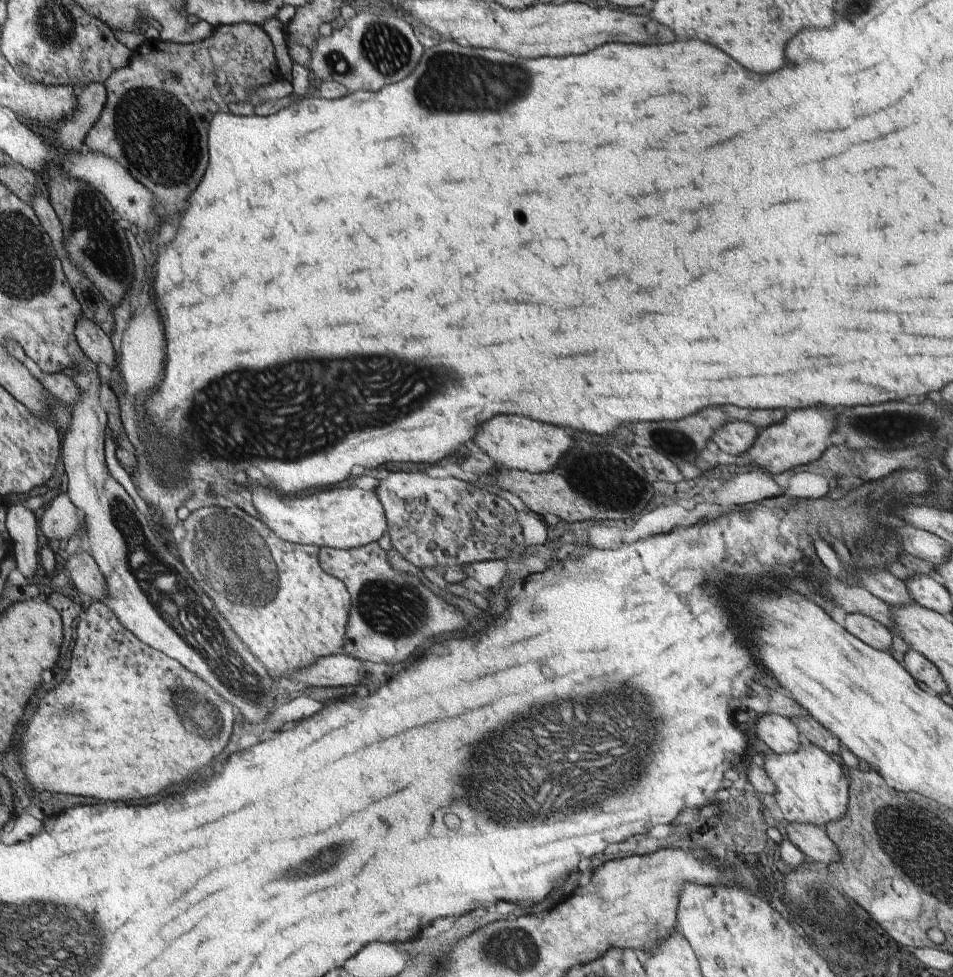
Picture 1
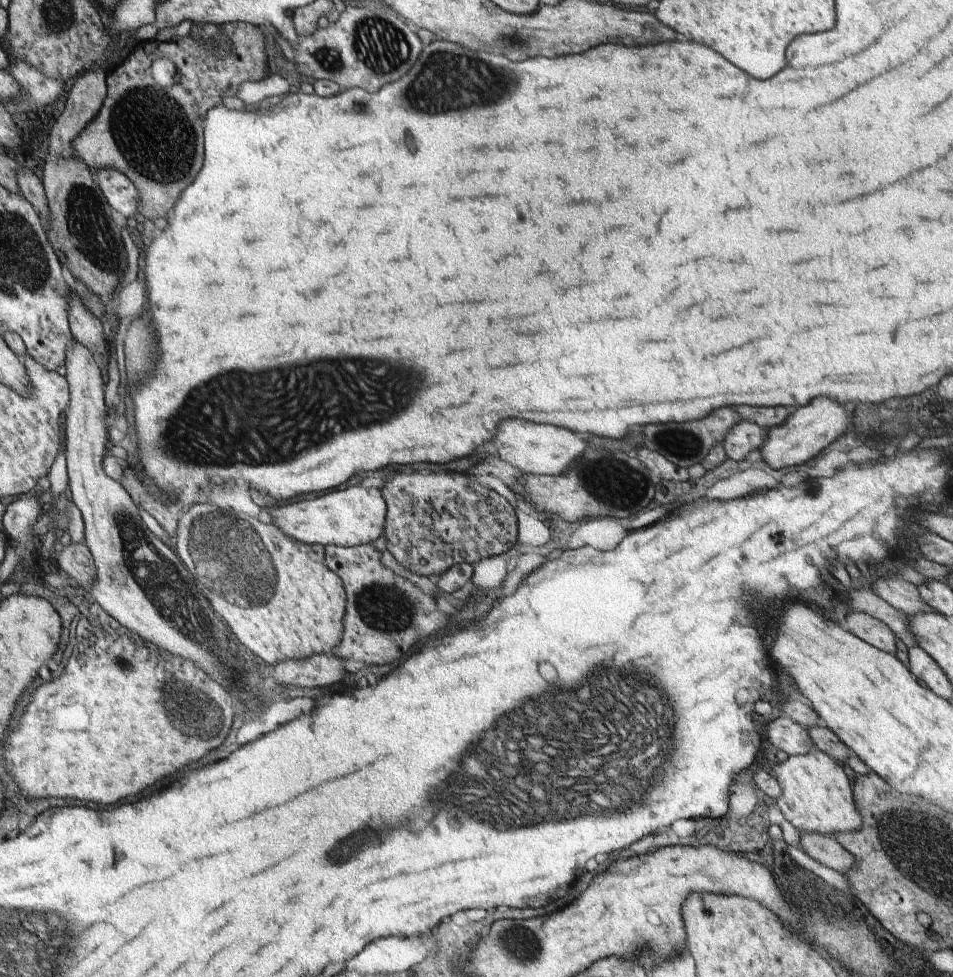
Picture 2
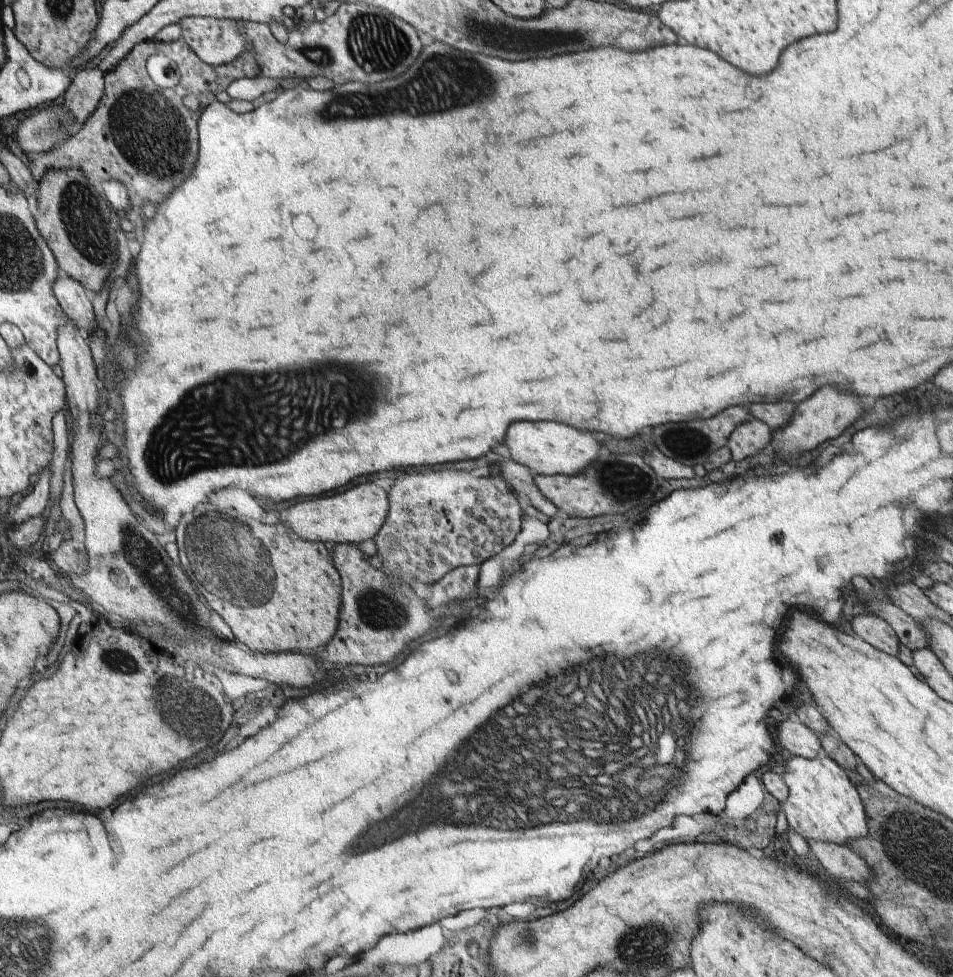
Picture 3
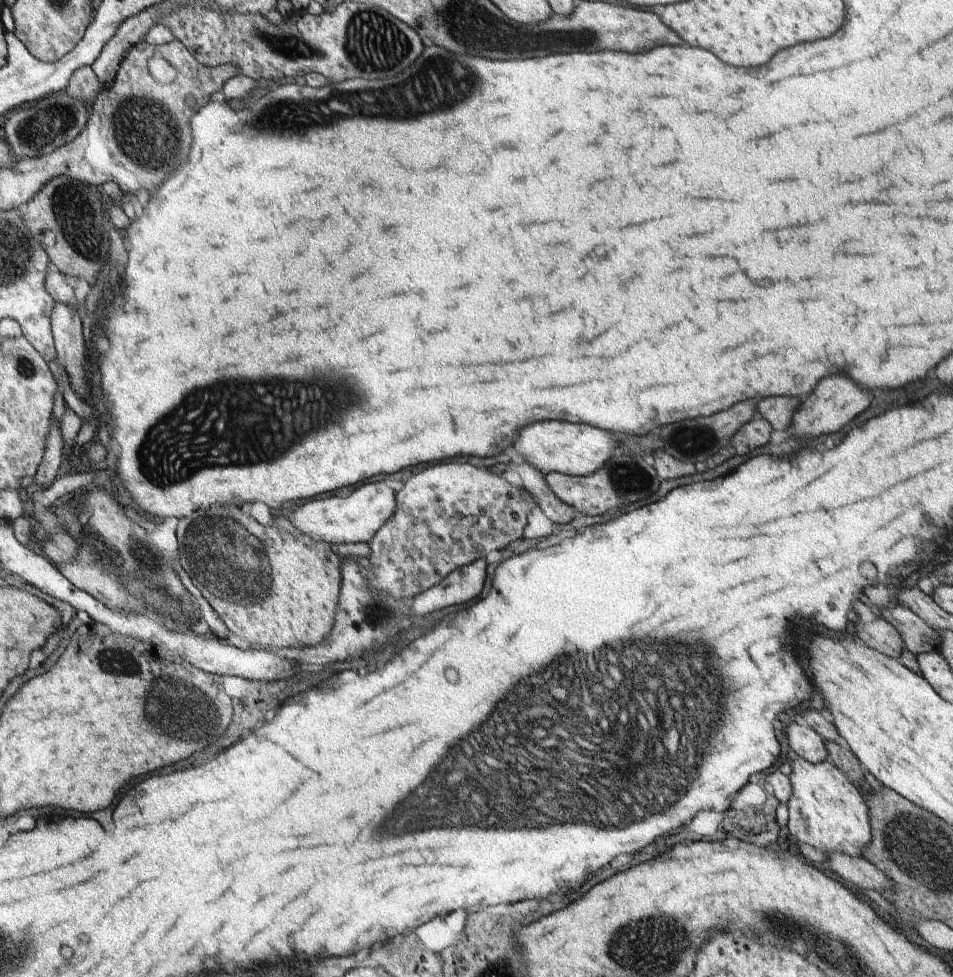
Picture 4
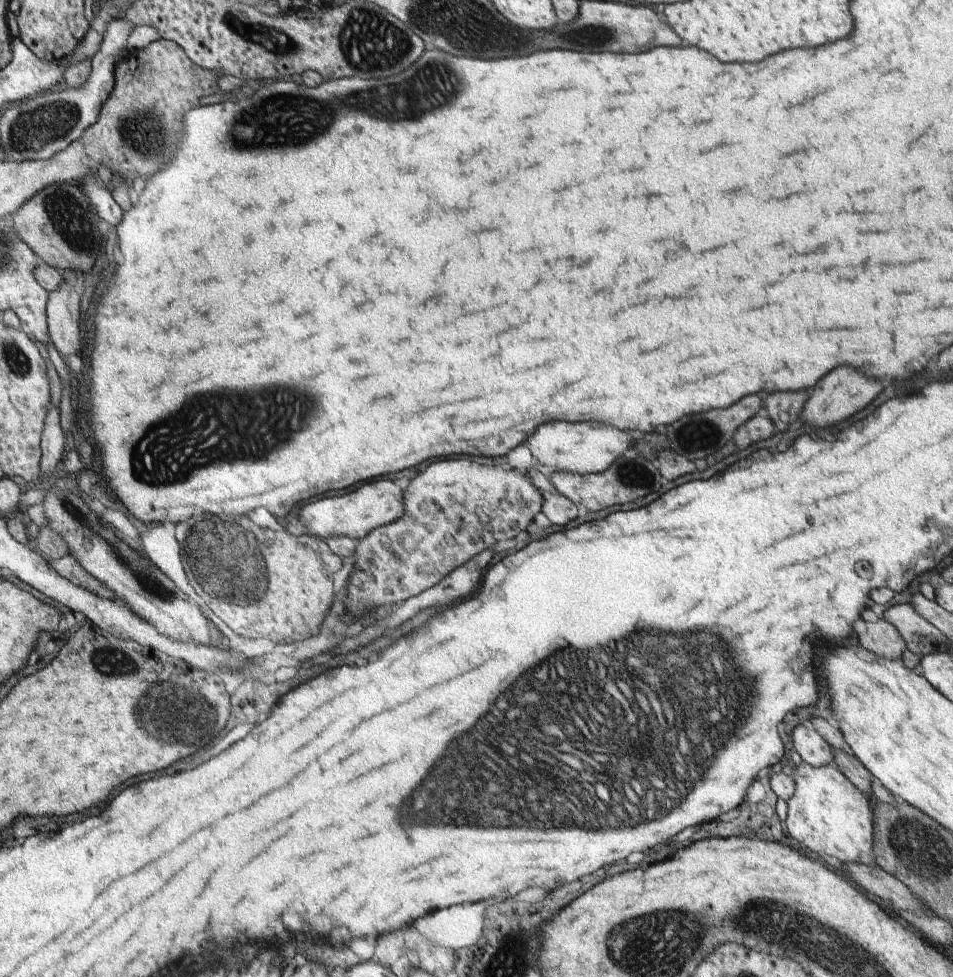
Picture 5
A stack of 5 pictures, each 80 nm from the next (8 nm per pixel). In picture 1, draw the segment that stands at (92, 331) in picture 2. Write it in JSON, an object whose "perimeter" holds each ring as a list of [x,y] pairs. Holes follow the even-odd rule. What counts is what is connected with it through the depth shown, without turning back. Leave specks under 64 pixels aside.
{"perimeter":[[[83,317],[77,322],[75,335],[86,358],[94,365],[104,364],[115,374],[119,374],[116,365],[116,352],[111,338],[102,331],[102,328]]]}

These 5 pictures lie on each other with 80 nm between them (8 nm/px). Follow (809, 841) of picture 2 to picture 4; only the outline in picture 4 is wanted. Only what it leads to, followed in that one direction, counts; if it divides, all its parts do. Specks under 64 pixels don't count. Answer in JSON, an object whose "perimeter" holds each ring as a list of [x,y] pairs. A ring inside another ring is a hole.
{"perimeter":[[[828,854],[828,861],[822,866],[836,878],[852,882],[862,891],[872,890],[884,894],[896,884],[863,857],[848,856],[848,854]]]}

